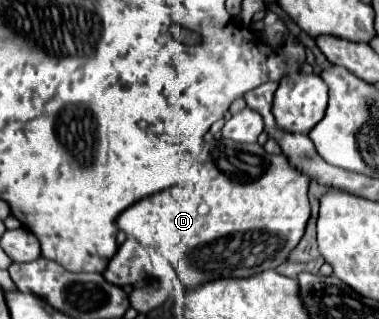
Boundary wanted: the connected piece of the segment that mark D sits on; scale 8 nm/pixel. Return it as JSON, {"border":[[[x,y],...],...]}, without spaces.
{"border":[[[215,139],[205,143],[201,151],[201,177],[197,183],[175,185],[137,201],[119,215],[117,227],[135,237],[150,255],[155,256],[156,252],[156,264],[152,264],[152,269],[161,268],[157,266],[161,266],[163,255],[173,265],[183,287],[191,291],[213,279],[251,277],[285,263],[289,251],[303,237],[309,219],[307,187],[309,179],[295,171],[285,155],[269,155],[257,143],[243,145],[231,139]]]}

